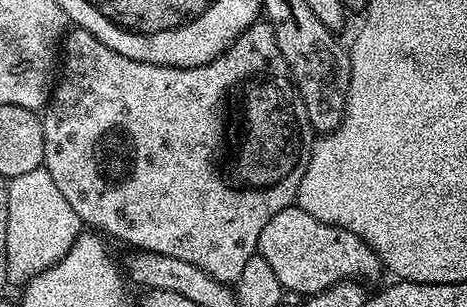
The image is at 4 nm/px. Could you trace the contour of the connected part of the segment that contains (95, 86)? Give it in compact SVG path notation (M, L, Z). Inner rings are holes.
M266 19L254 21L217 59L188 69L134 61L113 51L113 47L105 47L105 43L89 35L89 31L72 28L62 42L61 76L42 118L45 135L43 165L84 226L108 238L116 237L117 240L131 245L127 247L132 250L144 249L150 253L173 255L173 259L185 259L185 263L201 267L201 271L213 275L213 279L229 286L234 286L249 257L257 253L261 230L265 223L269 223L269 219L273 219L277 211L296 204L301 175L305 175L313 144L313 130L309 123L309 115L305 111L305 103L295 90L289 67L275 42L273 27Z

